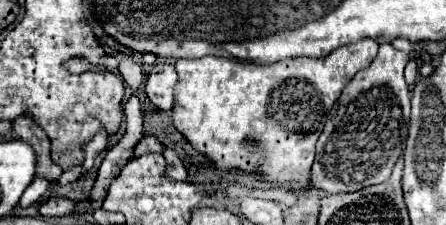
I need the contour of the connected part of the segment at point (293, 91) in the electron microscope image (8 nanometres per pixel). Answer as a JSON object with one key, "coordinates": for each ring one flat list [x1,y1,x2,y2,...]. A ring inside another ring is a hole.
{"coordinates":[[362,40,348,46,336,48,326,58,288,58,274,64,248,64,232,58,204,56,192,60,176,60,178,84,176,84,176,102,172,108,174,126,186,136,186,140,202,154,206,154,218,170,220,176,228,170,240,170,244,174,258,172,268,182,284,184,288,190,300,190,310,186,310,166,314,162,314,146,322,132,328,112,342,94,344,86,352,76,368,68,378,54,378,42]]}

